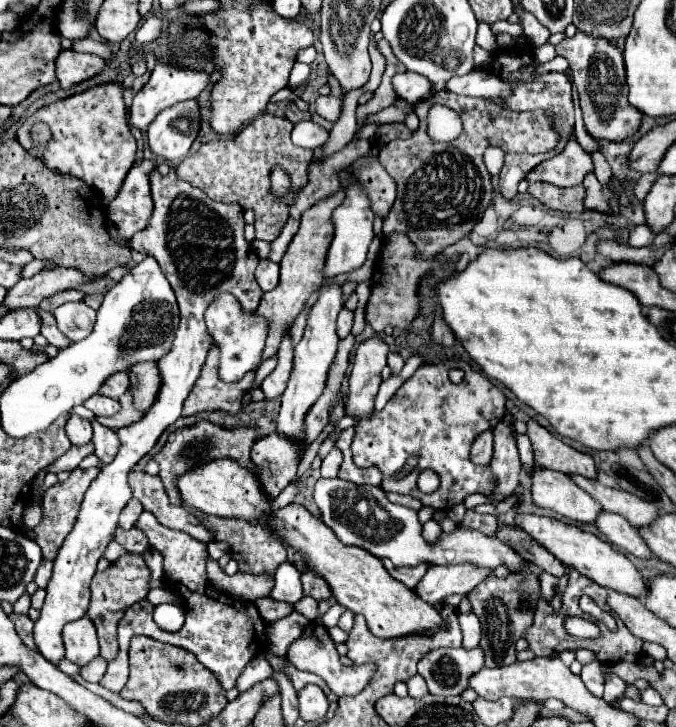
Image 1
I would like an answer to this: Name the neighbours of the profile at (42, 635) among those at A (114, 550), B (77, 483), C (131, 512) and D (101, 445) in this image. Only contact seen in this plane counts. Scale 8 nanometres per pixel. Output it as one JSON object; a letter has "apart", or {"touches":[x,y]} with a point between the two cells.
{"A":{"touches":[106,547]},"B":{"touches":[77,514]},"C":{"touches":[121,511]},"D":{"touches":[111,460]}}

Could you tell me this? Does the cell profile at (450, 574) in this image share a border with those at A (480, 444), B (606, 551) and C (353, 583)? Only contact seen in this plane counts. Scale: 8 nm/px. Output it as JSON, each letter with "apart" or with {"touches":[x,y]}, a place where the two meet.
{"A":"apart","B":"apart","C":{"touches":[424,599]}}

